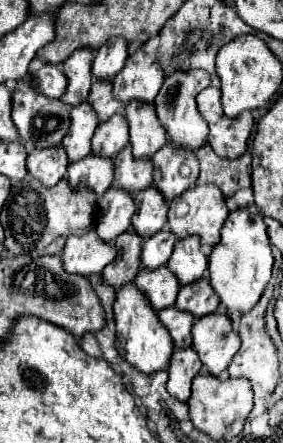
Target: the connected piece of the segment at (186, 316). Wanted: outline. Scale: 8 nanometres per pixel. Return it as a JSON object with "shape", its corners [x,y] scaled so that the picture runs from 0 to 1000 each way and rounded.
{"shape":[[[601,693],[587,702],[558,707],[572,734],[601,747],[615,783],[643,788],[643,783],[671,783],[678,779],[678,756],[671,743],[686,734],[686,716],[657,702],[629,702],[622,693]]]}

